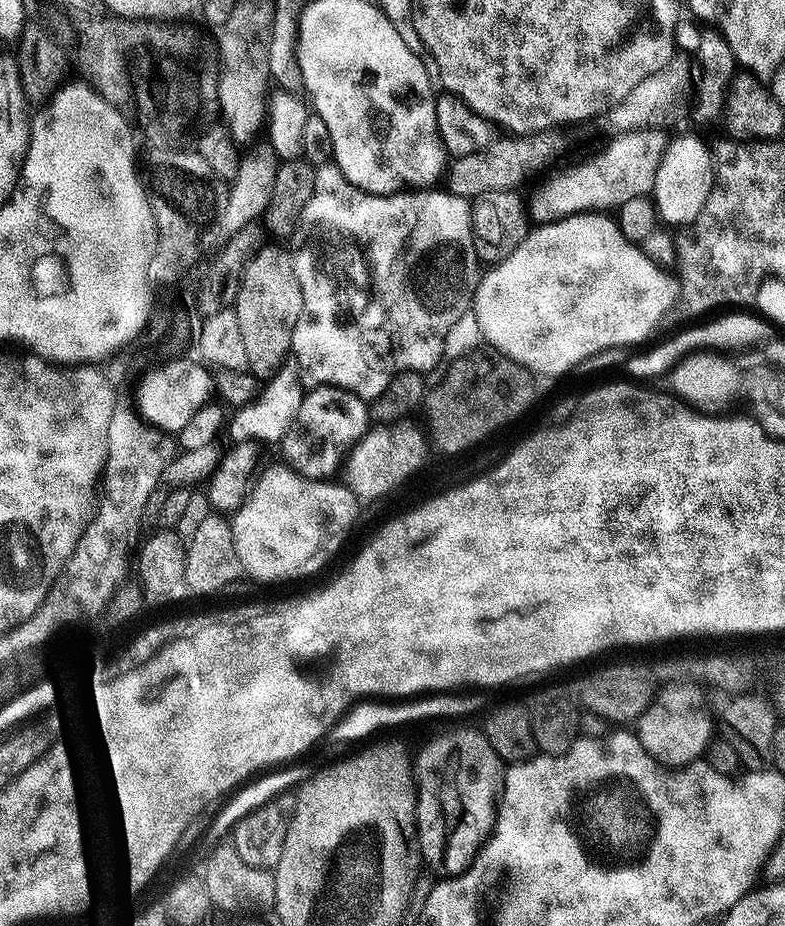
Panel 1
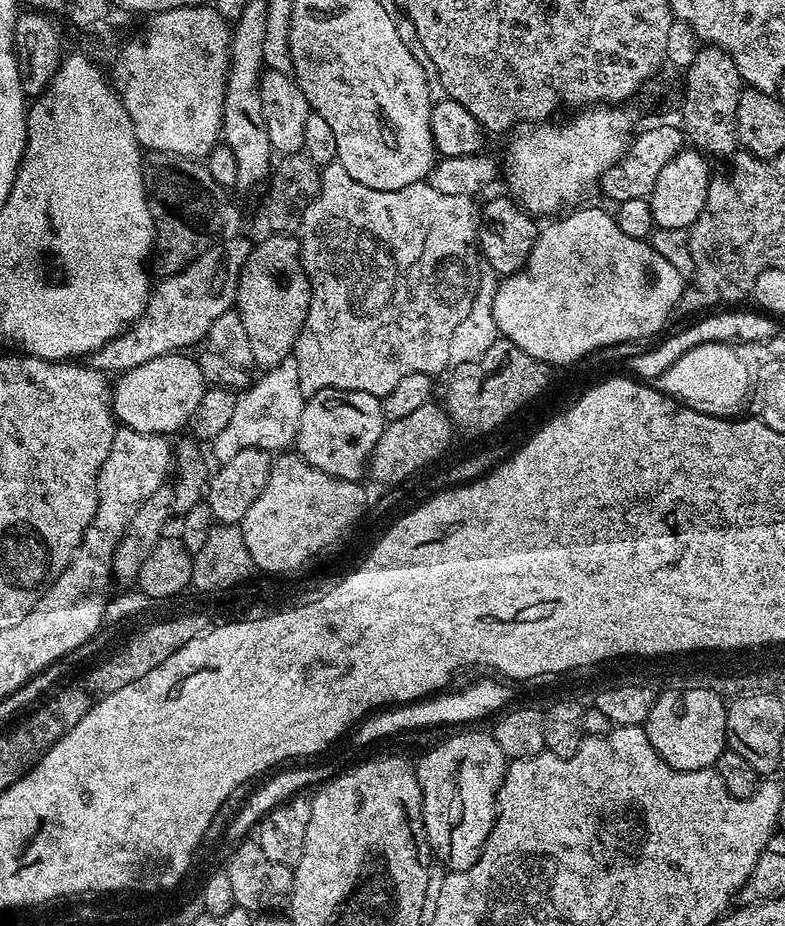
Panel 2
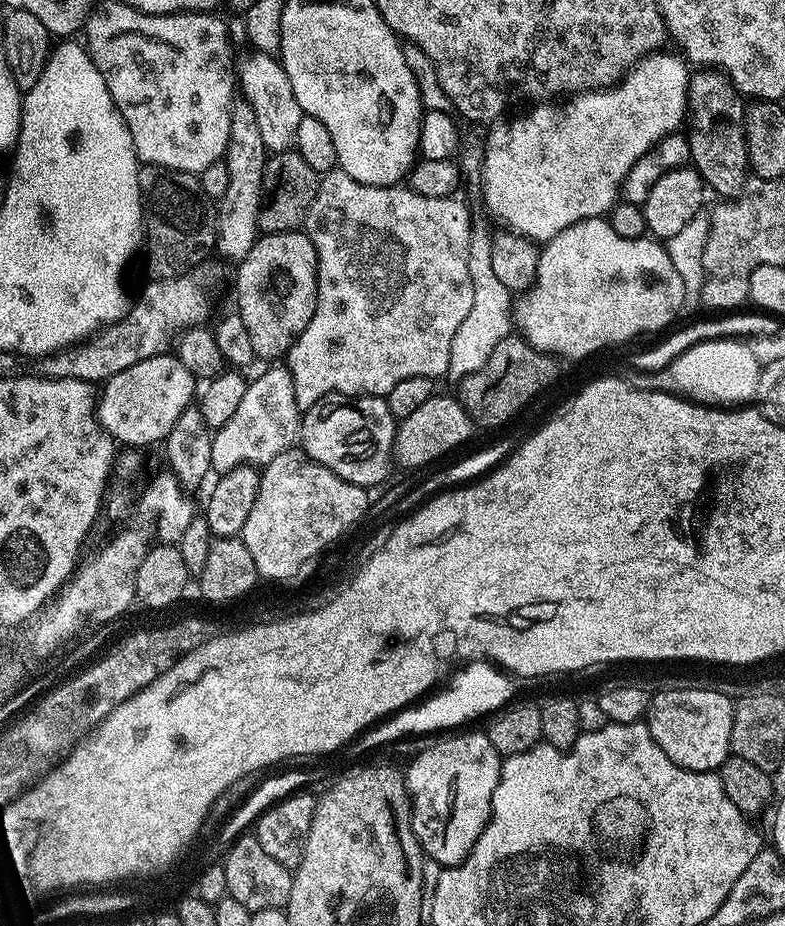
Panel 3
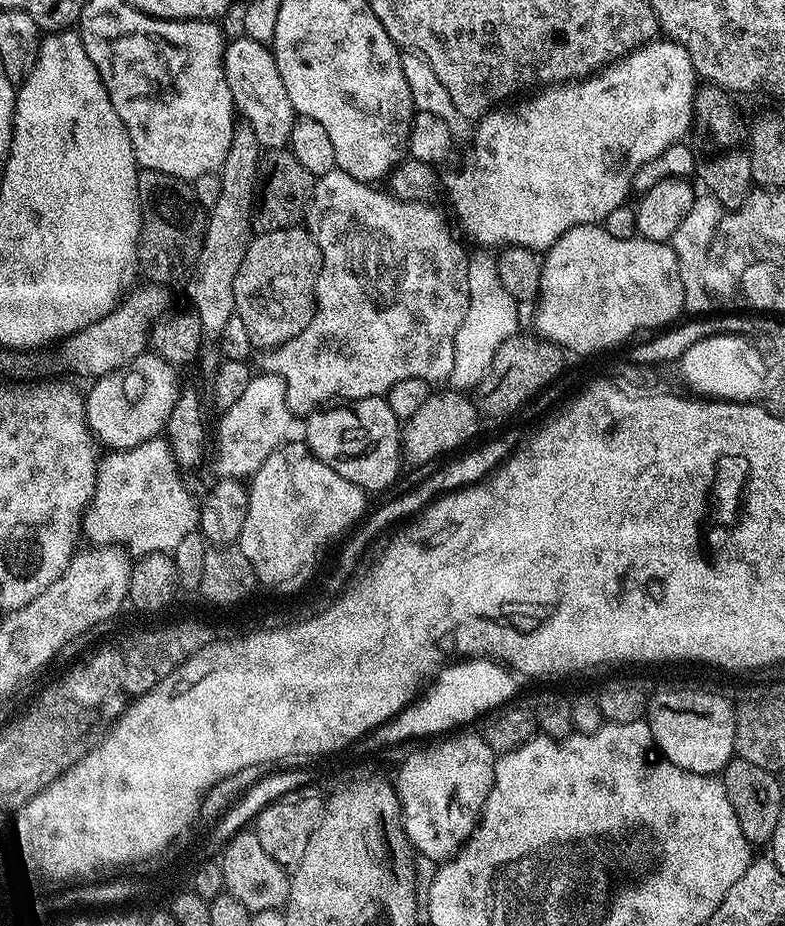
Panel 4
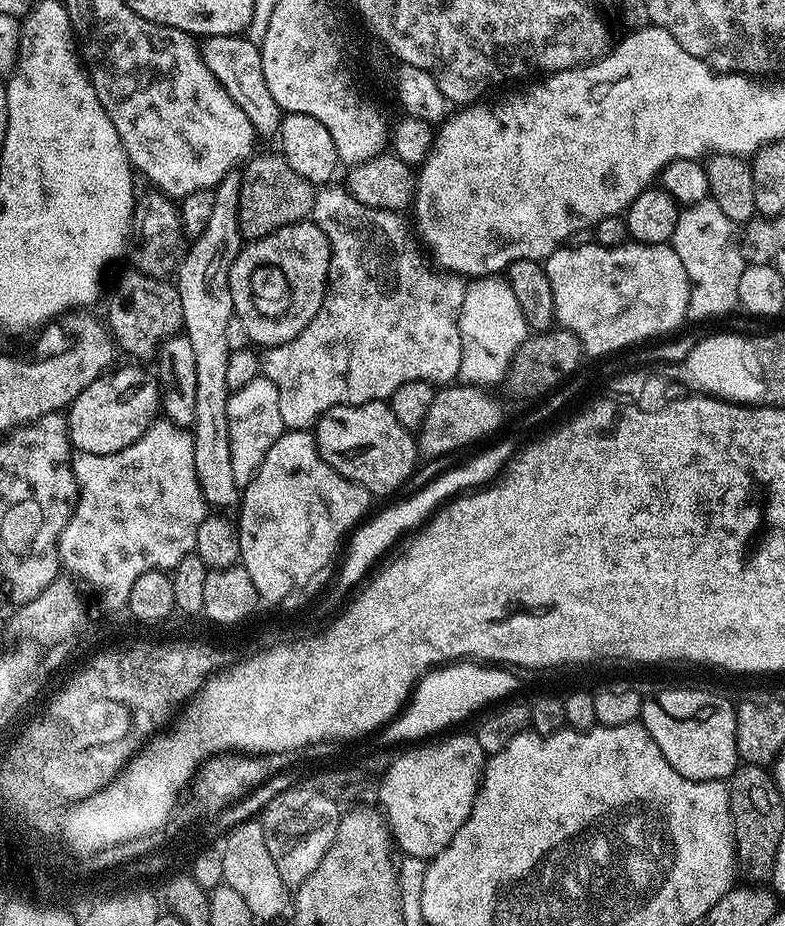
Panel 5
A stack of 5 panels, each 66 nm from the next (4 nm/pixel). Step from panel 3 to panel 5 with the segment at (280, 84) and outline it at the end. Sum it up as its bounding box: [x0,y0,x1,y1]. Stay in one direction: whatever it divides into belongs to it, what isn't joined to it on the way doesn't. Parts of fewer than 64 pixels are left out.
[200,35,282,137]

